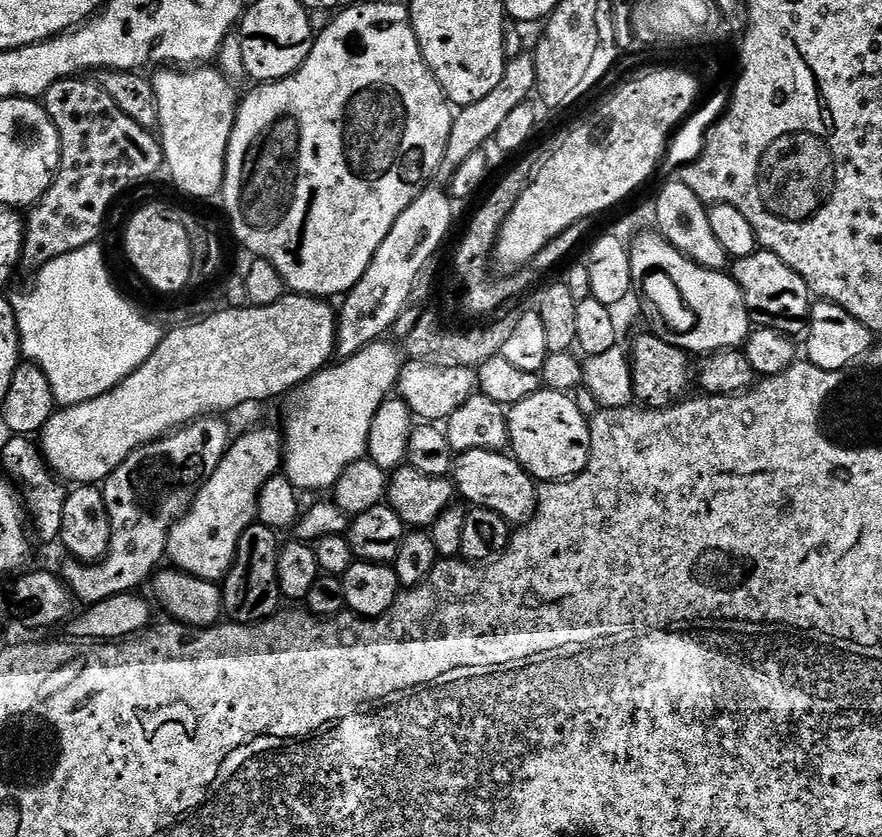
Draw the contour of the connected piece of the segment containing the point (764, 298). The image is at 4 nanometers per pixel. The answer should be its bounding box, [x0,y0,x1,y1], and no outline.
[730,250,814,334]

